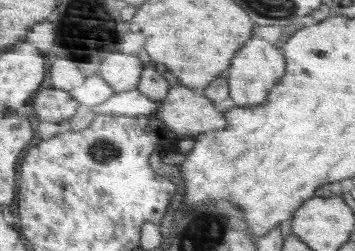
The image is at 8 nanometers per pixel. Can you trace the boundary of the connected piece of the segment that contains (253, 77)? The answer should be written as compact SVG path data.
M258 34L252 37L252 42L236 54L236 62L232 62L232 70L224 74L229 88L229 97L234 101L235 106L258 106L262 105L270 96L270 92L279 84L279 81L286 76L284 70L284 58L276 50L276 45L264 42Z

